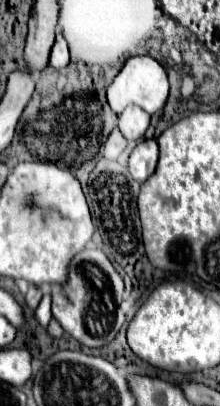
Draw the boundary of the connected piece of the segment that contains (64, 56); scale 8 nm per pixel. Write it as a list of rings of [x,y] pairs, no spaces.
[[[56,35],[56,43],[52,47],[52,53],[50,53],[50,65],[54,69],[64,69],[68,67],[70,63],[70,55],[68,55],[68,45],[64,41],[62,35]]]

